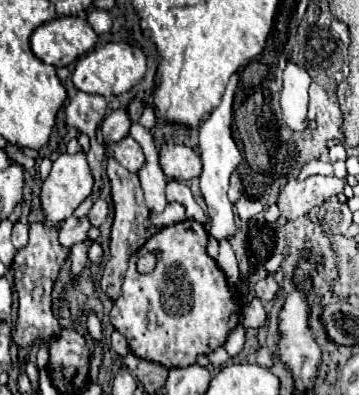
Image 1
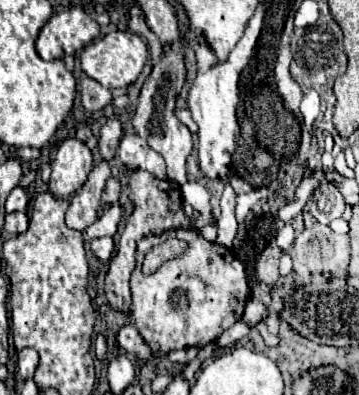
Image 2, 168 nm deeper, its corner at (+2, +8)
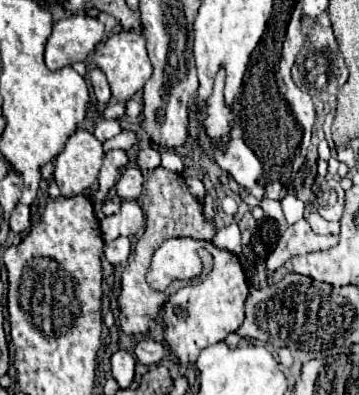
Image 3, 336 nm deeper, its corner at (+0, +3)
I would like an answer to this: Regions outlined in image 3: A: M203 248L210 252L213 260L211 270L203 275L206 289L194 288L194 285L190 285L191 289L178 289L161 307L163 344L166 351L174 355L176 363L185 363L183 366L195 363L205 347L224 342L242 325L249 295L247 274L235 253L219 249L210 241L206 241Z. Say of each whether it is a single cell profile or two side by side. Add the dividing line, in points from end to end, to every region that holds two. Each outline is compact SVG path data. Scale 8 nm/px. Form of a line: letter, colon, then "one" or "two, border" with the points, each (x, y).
A: one

